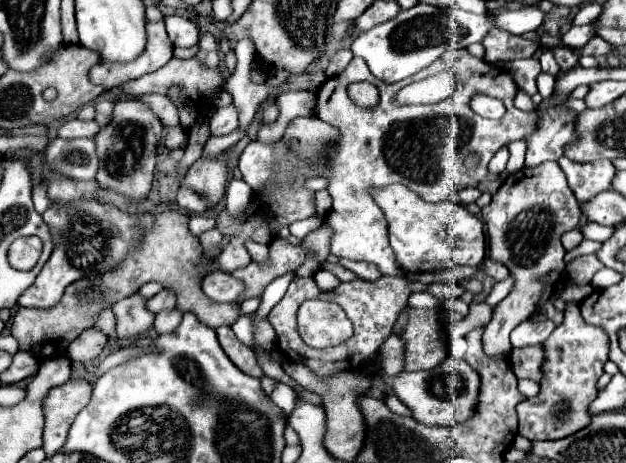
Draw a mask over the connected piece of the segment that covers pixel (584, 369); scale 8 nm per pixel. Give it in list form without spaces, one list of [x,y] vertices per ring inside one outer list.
[[[575,301],[567,303],[565,321],[551,333],[545,341],[547,345],[547,377],[541,385],[537,397],[519,403],[519,435],[537,441],[537,439],[563,439],[573,435],[581,427],[589,425],[591,417],[587,413],[589,403],[597,397],[597,379],[603,375],[603,365],[607,363],[609,339],[595,327],[585,323],[581,309]]]

